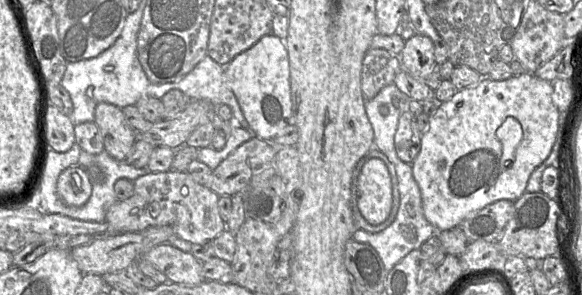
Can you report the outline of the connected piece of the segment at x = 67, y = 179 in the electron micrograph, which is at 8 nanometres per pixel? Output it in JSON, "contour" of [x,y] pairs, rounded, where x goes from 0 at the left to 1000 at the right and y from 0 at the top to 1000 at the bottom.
{"contour":[[[120,563],[101,593],[96,647],[113,695],[137,702],[156,664],[158,617],[143,566]]]}

